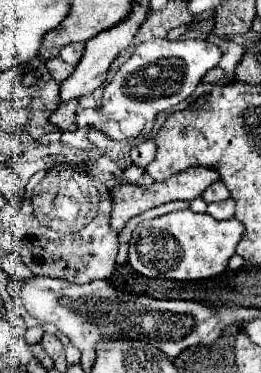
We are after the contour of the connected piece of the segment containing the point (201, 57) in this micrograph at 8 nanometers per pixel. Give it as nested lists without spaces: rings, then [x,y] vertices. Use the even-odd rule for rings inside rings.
[[[149,40],[135,48],[131,58],[117,70],[113,80],[105,86],[101,108],[77,112],[81,128],[95,128],[111,140],[133,140],[153,130],[155,116],[177,106],[191,96],[199,80],[219,64],[221,50],[205,40]]]

